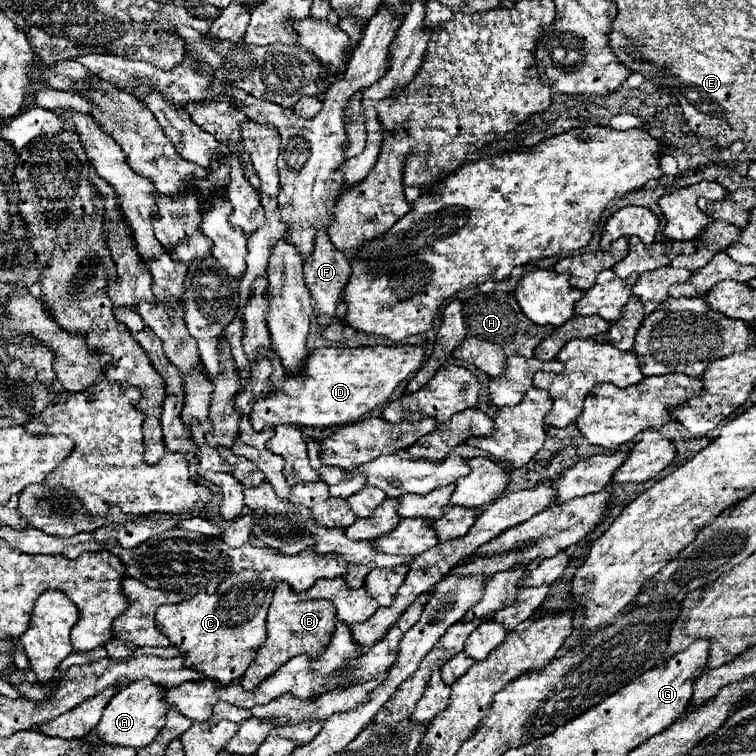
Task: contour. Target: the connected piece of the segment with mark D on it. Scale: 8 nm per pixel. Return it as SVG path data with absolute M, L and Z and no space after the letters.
M375 345L375 347L321 347L315 349L309 355L309 367L305 367L307 381L303 383L301 379L287 379L285 385L275 393L267 397L257 397L253 403L251 411L251 425L261 431L265 425L281 425L281 423L291 423L291 425L305 425L305 427L333 427L333 425L351 425L357 423L357 419L365 417L367 413L383 407L389 403L389 397L393 391L399 387L401 381L411 377L421 369L425 361L425 349L417 345Z

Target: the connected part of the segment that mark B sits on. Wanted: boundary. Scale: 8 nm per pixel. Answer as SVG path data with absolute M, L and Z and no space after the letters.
M277 583L273 601L269 605L267 613L267 639L265 643L255 651L255 659L245 671L245 675L239 679L241 687L245 691L257 689L267 677L271 677L281 665L285 665L295 655L309 655L317 657L321 655L327 645L331 643L331 635L335 631L335 611L333 605L329 605L323 599L299 599L297 593L291 591L287 583Z

